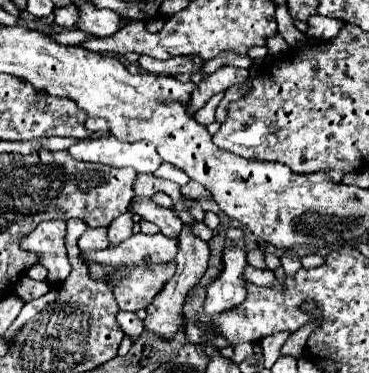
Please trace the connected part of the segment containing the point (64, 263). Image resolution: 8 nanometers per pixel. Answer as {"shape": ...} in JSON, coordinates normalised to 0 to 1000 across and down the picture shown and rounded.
{"shape":[[[168,590],[108,595],[98,617],[81,622],[54,654],[60,670],[98,676],[114,692],[108,708],[130,718],[130,756],[152,767],[163,767],[168,751],[190,735],[173,627],[179,627],[179,595]]]}

